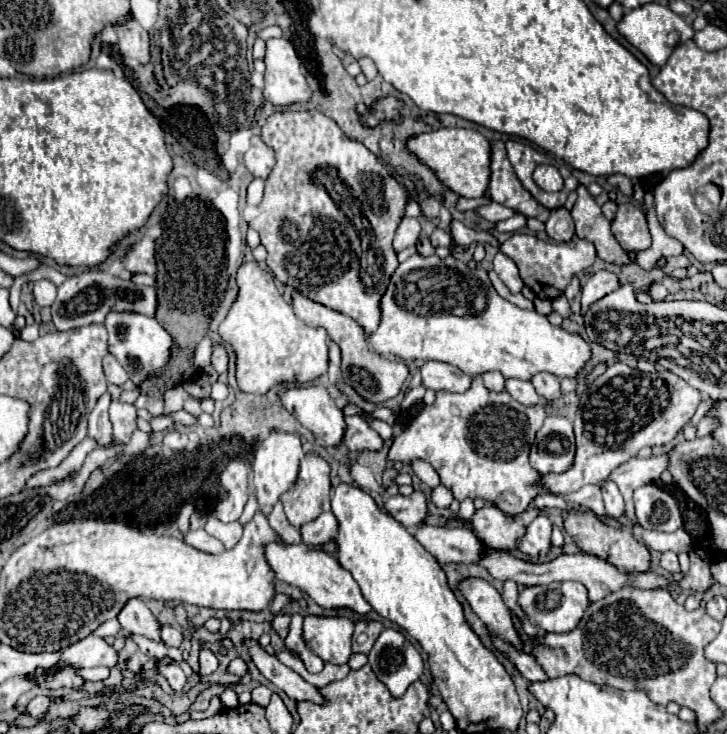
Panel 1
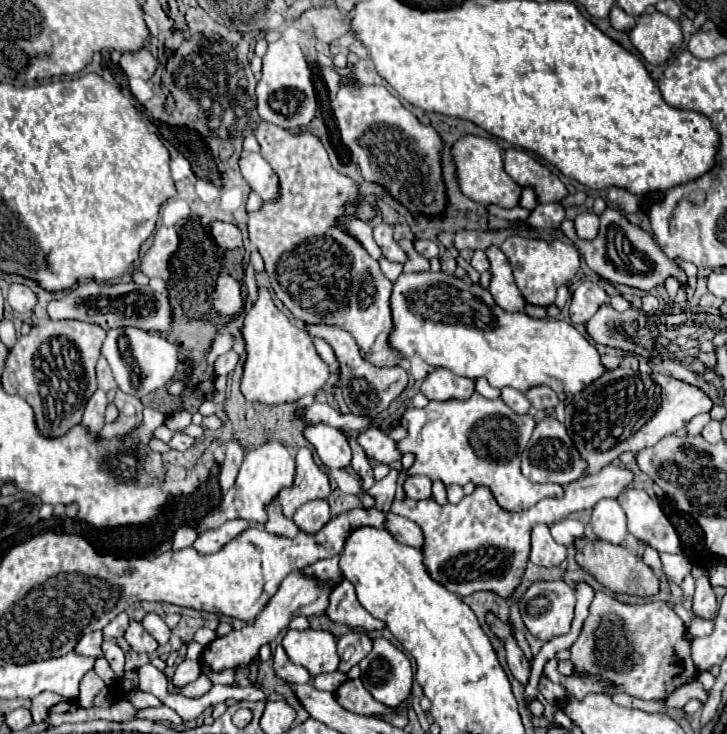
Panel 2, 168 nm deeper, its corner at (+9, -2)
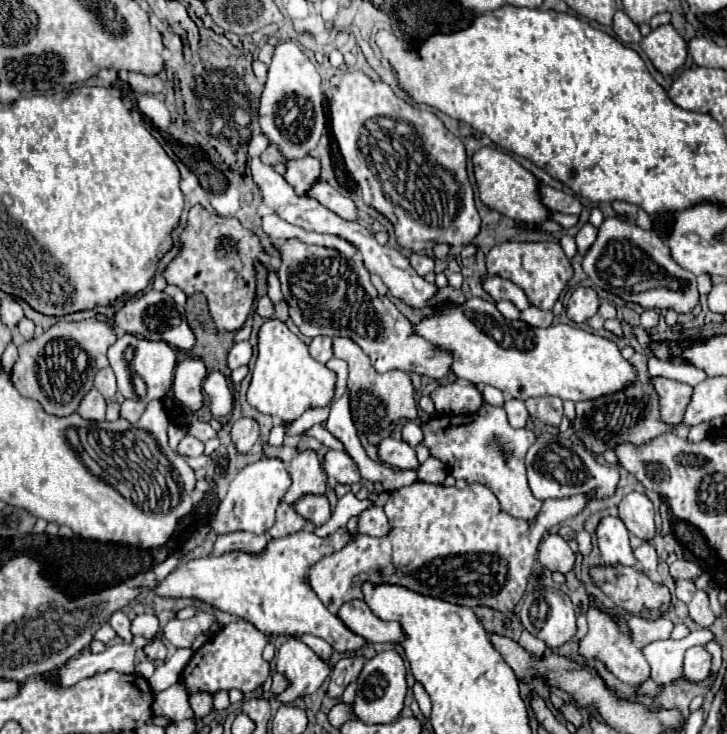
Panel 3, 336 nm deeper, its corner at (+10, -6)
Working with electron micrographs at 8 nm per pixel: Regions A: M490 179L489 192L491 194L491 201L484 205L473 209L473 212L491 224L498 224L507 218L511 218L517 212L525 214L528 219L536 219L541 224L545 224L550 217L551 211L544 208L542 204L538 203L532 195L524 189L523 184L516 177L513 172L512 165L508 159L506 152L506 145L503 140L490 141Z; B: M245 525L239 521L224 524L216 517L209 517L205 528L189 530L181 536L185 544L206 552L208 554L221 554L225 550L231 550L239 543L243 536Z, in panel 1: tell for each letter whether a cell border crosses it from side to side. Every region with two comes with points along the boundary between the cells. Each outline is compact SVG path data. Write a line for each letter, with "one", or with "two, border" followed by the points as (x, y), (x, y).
A: two, border (491, 201), (512, 207), (517, 211)
B: two, border (203, 529), (215, 537), (225, 549)

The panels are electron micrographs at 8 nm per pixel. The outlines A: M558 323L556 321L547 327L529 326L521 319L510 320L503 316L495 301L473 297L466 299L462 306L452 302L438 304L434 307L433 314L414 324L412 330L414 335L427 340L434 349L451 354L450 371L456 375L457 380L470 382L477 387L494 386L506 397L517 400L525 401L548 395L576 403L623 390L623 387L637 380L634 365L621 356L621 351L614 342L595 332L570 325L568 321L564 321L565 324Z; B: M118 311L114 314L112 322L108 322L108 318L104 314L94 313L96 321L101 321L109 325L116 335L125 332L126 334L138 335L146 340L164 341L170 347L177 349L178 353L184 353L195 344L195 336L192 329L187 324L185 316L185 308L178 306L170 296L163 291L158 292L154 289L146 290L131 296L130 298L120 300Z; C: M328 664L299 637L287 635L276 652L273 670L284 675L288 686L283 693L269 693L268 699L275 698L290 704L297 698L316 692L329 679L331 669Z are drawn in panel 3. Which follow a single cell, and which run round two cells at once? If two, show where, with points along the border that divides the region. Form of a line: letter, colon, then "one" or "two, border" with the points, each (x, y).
A: one
B: one
C: one

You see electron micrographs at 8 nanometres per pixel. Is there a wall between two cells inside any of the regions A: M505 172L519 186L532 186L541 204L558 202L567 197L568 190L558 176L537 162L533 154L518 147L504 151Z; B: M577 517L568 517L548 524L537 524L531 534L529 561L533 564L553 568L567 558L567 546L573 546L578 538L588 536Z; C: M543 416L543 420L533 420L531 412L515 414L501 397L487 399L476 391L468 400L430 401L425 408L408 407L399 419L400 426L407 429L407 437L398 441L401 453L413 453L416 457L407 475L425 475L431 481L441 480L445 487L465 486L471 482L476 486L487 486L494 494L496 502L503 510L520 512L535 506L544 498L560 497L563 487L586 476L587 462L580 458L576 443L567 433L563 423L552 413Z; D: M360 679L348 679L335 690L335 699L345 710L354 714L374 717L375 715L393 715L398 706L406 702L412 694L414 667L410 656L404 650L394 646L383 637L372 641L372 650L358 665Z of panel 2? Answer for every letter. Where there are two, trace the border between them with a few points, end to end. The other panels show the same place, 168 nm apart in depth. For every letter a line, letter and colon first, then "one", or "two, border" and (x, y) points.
A: one
B: two, border (550, 525), (549, 531), (551, 536), (566, 547)
C: two, border (537, 420), (521, 454), (520, 470), (529, 480), (535, 483), (556, 483), (562, 487)
D: two, border (360, 679), (362, 685), (375, 699), (395, 709)

